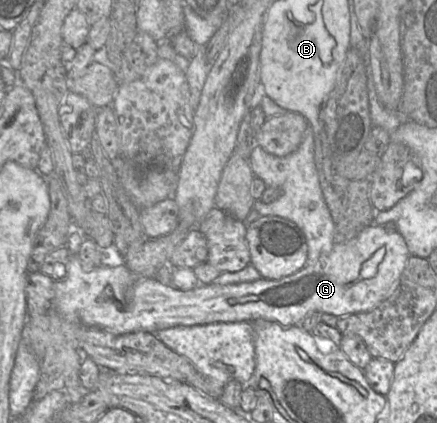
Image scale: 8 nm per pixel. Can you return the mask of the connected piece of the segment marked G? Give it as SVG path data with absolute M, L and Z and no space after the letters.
M372 224L355 238L334 244L332 249L315 263L305 265L298 272L281 279L260 278L252 282L228 285L199 284L190 290L180 290L156 278L135 274L125 265L116 267L99 265L91 271L84 271L78 256L72 254L67 264L66 278L54 283L52 309L46 314L27 319L24 340L28 340L41 364L41 379L34 392L33 401L41 399L54 390L63 392L70 403L79 402L87 394L88 391L81 385L78 376L82 353L74 338L76 323L96 326L115 334L126 334L135 331L156 333L176 326L257 320L276 322L283 327L290 327L297 325L308 314L315 311L342 318L350 314L370 311L386 300L398 286L409 257L406 242L397 230L387 231L382 225Z

